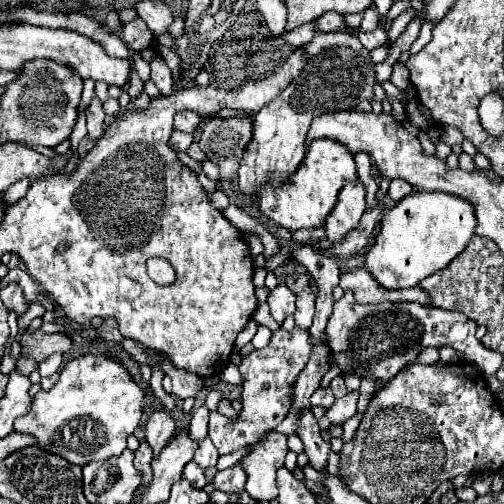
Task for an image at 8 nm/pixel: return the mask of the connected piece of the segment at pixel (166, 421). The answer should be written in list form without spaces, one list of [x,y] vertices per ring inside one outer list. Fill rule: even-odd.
[[[156,409],[146,423],[146,441],[150,443],[154,455],[166,445],[166,441],[174,435],[174,419],[166,409]]]

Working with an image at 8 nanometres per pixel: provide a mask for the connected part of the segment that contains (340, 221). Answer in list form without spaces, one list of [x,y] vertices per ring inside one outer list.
[[[346,183],[346,187],[340,191],[338,203],[334,211],[326,219],[326,239],[336,245],[340,243],[352,229],[358,227],[358,221],[366,209],[364,201],[364,185],[358,183]]]

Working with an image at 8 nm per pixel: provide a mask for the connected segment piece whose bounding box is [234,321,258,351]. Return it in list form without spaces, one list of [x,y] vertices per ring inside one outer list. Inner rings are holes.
[[[248,321],[248,325],[238,333],[238,337],[236,337],[236,343],[234,343],[234,351],[240,351],[246,343],[250,343],[252,341],[252,337],[256,335],[256,329],[258,329],[258,323],[254,323],[254,321]]]

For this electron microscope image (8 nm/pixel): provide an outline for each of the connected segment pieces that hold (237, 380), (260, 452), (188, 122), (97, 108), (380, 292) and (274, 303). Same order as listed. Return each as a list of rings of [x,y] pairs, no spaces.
[[[231,362],[222,369],[221,373],[219,373],[219,378],[222,381],[235,385],[242,385],[243,383],[243,377],[238,367]]]
[[[268,431],[258,443],[250,445],[250,453],[240,459],[240,465],[248,475],[244,491],[252,499],[270,501],[278,495],[276,469],[284,465],[286,451],[286,435]]]
[[[180,111],[176,117],[174,117],[174,129],[180,129],[180,131],[188,131],[188,133],[194,133],[194,129],[198,127],[200,119],[196,113],[192,111]]]
[[[94,99],[90,103],[90,107],[86,109],[86,119],[88,119],[88,141],[94,145],[98,141],[98,137],[102,135],[104,131],[104,109],[102,109],[102,103],[98,99]]]
[[[354,269],[350,273],[344,273],[340,277],[340,287],[354,291],[354,297],[358,303],[374,305],[374,303],[422,303],[432,305],[430,295],[418,285],[412,289],[384,289],[378,285],[378,281],[366,271],[366,269]]]
[[[280,283],[270,291],[266,303],[270,305],[270,315],[282,325],[282,321],[296,311],[296,293],[286,287],[286,283]]]

